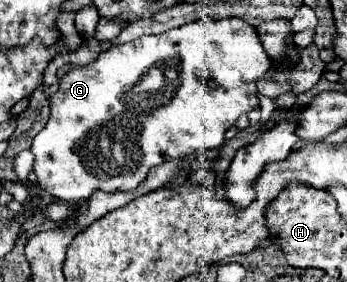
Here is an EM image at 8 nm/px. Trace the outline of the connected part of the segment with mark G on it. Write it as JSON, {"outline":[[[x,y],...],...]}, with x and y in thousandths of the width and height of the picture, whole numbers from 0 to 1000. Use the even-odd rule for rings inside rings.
{"outline":[[[643,67],[643,74],[556,74],[539,82],[527,96],[510,103],[487,103],[481,117],[464,124],[429,124],[429,131],[401,131],[378,152],[360,160],[331,160],[314,181],[291,188],[274,216],[239,230],[239,238],[199,238],[187,252],[187,266],[170,280],[170,323],[141,351],[147,372],[147,408],[141,429],[130,443],[130,457],[118,457],[101,493],[95,493],[95,550],[101,550],[101,621],[107,642],[118,656],[118,670],[130,670],[141,691],[170,699],[176,713],[239,713],[251,706],[274,670],[297,670],[297,677],[372,677],[389,670],[418,621],[429,613],[435,592],[464,585],[476,571],[510,564],[510,557],[539,557],[556,550],[568,535],[591,535],[591,528],[625,528],[643,514],[648,500],[648,465],[677,443],[683,415],[700,401],[718,401],[729,379],[746,372],[741,358],[741,309],[735,287],[781,238],[781,216],[769,202],[769,188],[752,167],[752,145],[741,138],[741,110],[735,96],[723,96],[718,82],[695,74],[695,67]]]}

